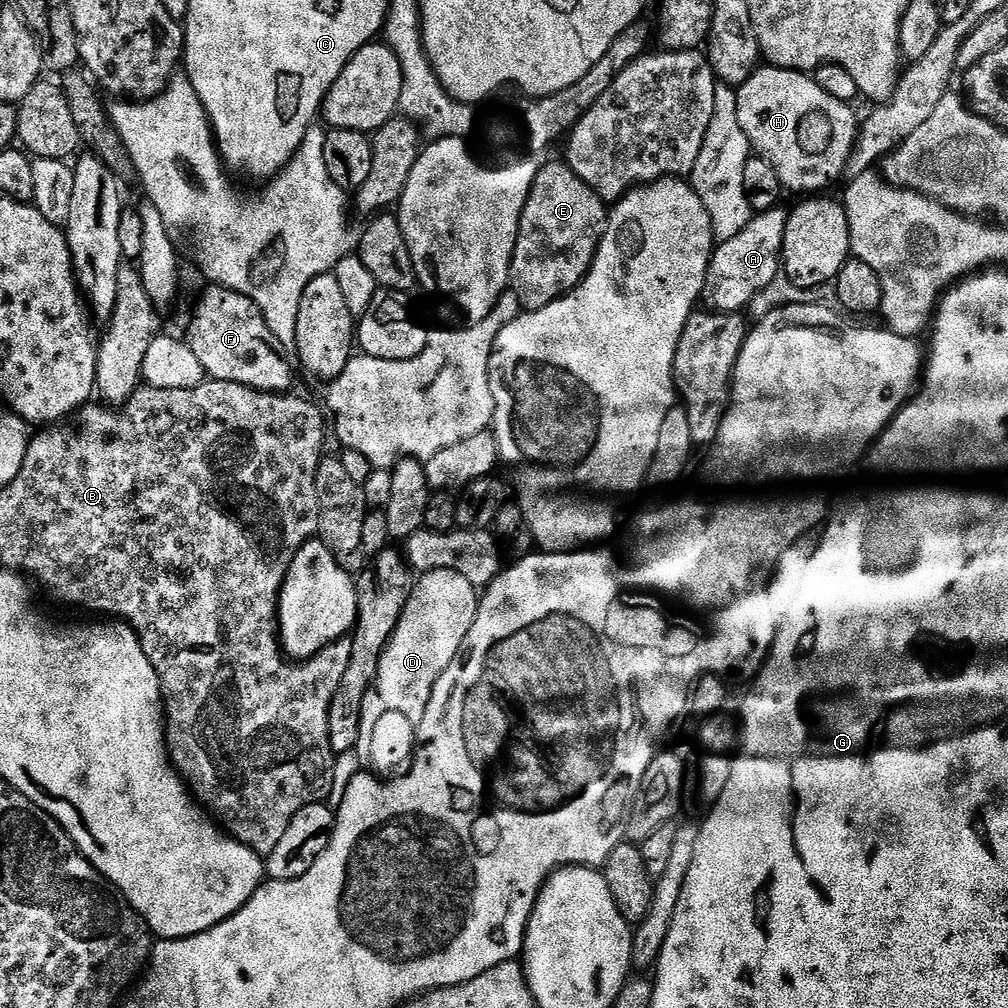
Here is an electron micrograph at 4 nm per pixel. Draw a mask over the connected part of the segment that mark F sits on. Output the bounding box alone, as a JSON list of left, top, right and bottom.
[186,283,293,393]

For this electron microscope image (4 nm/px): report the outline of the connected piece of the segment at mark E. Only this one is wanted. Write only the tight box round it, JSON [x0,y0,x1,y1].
[510,162,609,312]

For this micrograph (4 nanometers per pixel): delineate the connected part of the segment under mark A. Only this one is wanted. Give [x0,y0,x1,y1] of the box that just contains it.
[703,206,788,312]

